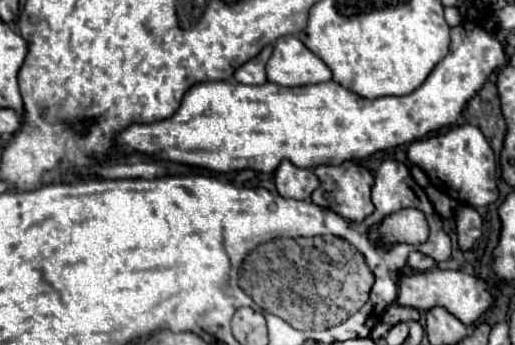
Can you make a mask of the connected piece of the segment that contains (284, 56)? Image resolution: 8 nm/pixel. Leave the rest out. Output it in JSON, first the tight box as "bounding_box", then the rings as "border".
{"bounding_box":[267,37,333,87],"border":[[[281,37],[267,61],[267,81],[281,87],[323,83],[333,77],[331,69],[309,51],[297,37]]]}

